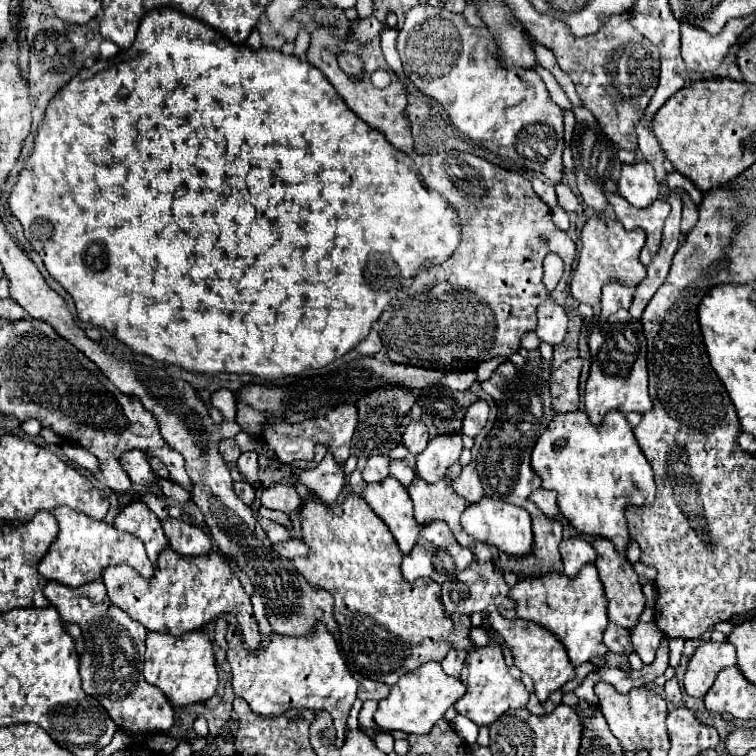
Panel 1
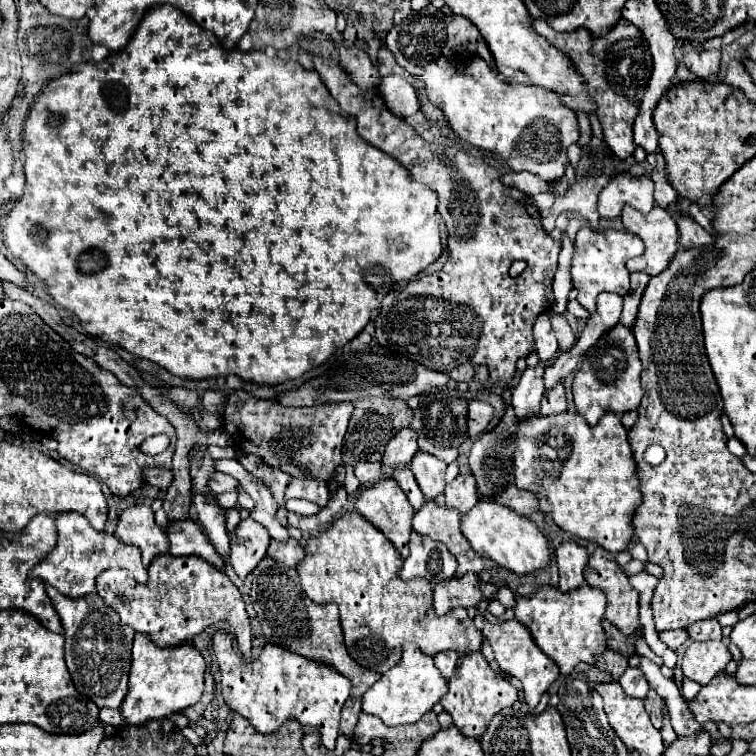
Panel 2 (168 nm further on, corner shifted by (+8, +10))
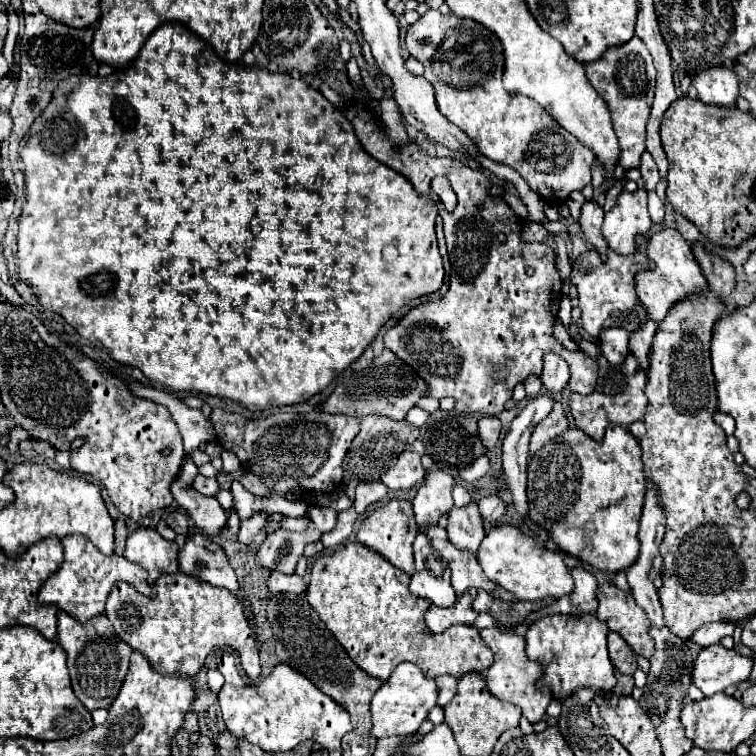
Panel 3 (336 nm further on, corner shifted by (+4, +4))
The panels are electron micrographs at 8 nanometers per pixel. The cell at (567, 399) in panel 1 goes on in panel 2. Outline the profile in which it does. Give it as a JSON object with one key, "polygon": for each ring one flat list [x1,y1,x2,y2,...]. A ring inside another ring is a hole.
{"polygon":[[557,383,555,389,551,389,549,393,545,393,545,397,541,399,541,415,557,415,557,413,565,413,567,411,567,399,565,399,565,387,563,383]]}

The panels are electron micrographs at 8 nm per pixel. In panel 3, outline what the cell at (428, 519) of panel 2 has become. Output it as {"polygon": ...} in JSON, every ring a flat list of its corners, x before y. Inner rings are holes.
{"polygon":[[433,539,431,545,443,555,443,559,449,561,451,583,453,583,453,589,457,595,463,595,463,591,469,587,477,587,477,589,485,589,487,593,491,593,503,601,515,601,509,591,505,591,503,587,499,587,491,579,487,579,487,575,483,573,483,569,477,563,475,553,455,547,449,539]]}

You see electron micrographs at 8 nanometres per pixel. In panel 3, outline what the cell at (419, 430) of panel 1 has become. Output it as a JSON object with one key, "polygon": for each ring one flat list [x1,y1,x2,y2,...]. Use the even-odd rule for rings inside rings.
{"polygon":[[407,449,399,455,397,463,391,469,387,469,387,473,381,477,381,481,393,491,411,489,413,485,419,485,423,481,425,473,427,471,421,465,421,455,417,451]]}

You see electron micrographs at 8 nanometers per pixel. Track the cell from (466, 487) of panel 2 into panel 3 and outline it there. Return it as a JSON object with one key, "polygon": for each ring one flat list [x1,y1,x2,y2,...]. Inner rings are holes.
{"polygon":[[471,501,467,507,453,507,449,511,447,533,449,533,449,541,457,543,457,547,477,551,485,535,485,527,479,515,477,501]]}

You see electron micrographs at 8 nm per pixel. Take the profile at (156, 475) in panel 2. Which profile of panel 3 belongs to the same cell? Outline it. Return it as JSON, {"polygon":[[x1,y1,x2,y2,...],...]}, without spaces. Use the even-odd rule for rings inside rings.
{"polygon":[[181,477,171,483,171,495,203,533,215,535,227,525,227,511,219,505,219,501,215,497,205,497,193,487,185,485]]}

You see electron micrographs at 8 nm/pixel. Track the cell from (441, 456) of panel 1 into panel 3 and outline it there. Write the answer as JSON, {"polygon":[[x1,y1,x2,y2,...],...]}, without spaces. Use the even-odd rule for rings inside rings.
{"polygon":[[439,469,425,475,425,483,417,489,417,495,413,499,413,511,419,527,437,523,443,513,449,513,449,509,453,507,453,483,453,477]]}

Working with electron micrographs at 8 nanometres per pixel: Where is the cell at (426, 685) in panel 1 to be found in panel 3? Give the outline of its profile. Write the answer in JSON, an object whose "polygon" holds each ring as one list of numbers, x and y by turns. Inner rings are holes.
{"polygon":[[409,661,399,663,391,673,391,677,377,689,377,693,371,699,371,715,373,715,371,735,381,739,391,735,415,733,421,727,421,723,427,719,429,711,437,705,437,697,439,697,439,689,435,685,435,679,427,679,415,663]]}

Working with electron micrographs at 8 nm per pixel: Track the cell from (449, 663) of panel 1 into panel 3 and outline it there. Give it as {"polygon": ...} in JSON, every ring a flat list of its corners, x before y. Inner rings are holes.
{"polygon":[[439,675,435,681,437,681,437,687,439,687,439,707,445,707,455,695,457,679,451,677,451,675]]}

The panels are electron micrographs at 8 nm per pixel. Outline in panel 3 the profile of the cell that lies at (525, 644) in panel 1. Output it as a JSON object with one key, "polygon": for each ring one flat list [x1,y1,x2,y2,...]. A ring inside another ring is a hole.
{"polygon":[[487,627,481,629,481,639,491,647,495,653,495,663,487,671,487,687,489,691,505,701,511,701,523,709,523,715,531,721,537,723,545,715,545,707,549,705,553,693,549,687,537,687,537,681,543,677,543,667,525,655,525,643,523,637,515,633,503,633,497,627]]}

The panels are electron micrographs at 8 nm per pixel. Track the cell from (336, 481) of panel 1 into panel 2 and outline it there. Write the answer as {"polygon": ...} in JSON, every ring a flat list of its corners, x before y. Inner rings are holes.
{"polygon":[[291,479,285,491,287,499,307,499,311,503,317,503,319,507,325,507,329,491,327,483,319,479]]}

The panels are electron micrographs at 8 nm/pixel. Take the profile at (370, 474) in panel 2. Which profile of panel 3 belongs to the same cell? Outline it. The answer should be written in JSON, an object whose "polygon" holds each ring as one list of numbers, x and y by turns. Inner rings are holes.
{"polygon":[[375,481,375,483,359,483,357,485,357,493,355,493,355,509,357,513,365,513,369,505,381,501,387,497,387,485,381,483,381,481]]}

